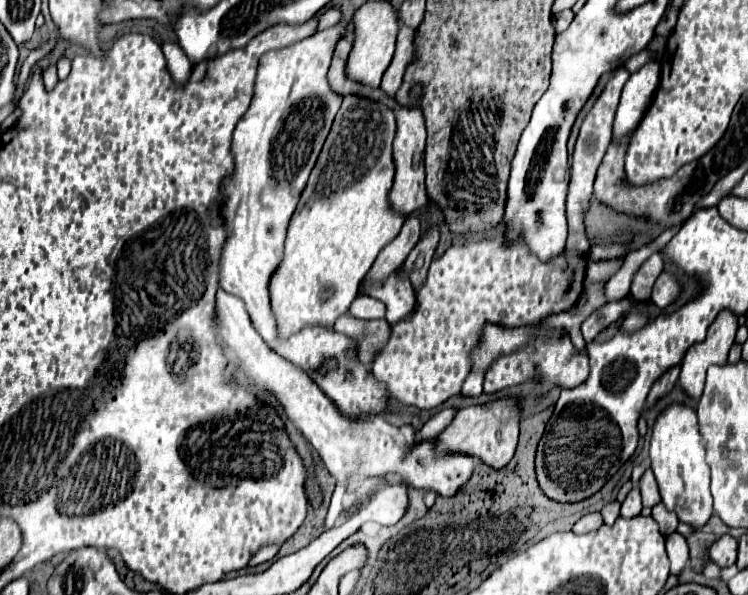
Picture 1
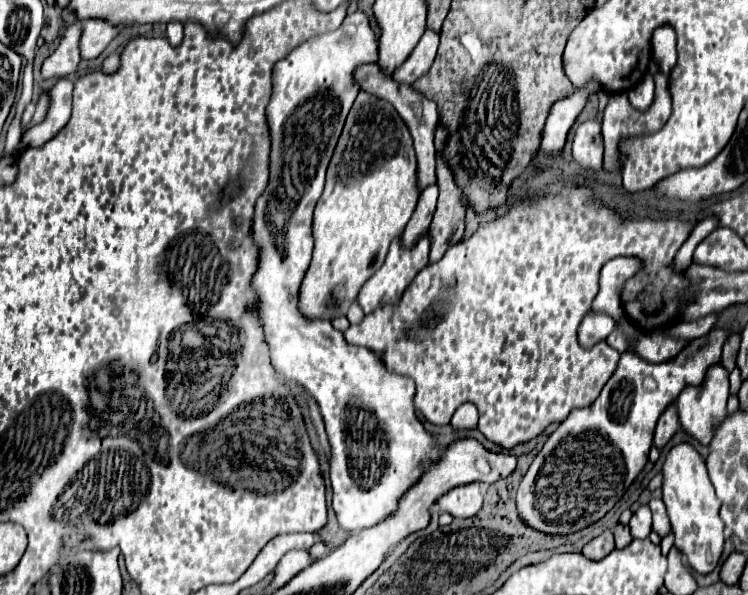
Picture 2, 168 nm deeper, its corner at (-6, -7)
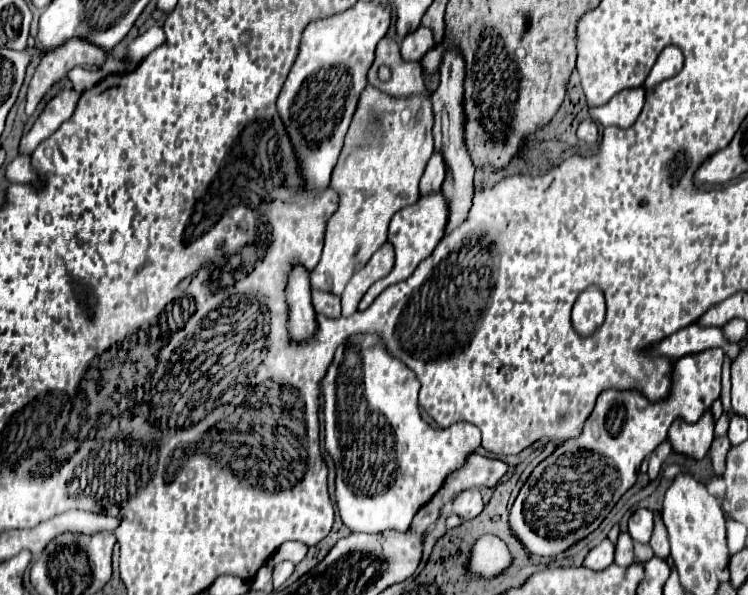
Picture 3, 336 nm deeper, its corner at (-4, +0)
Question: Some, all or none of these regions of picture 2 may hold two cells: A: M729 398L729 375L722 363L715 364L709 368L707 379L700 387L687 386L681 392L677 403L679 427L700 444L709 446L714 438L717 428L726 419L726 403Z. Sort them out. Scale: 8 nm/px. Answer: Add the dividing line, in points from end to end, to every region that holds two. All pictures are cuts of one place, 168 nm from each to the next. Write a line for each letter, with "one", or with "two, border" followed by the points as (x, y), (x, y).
A: one

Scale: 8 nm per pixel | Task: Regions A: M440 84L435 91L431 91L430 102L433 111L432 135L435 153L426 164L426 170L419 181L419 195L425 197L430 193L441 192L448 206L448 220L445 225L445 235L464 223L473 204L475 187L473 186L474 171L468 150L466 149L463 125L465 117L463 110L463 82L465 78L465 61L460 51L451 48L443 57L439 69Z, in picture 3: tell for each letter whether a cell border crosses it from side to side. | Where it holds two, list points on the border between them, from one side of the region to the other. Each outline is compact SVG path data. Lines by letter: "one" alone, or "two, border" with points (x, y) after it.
A: two, border (435, 152), (439, 152), (444, 159), (445, 172), (440, 186), (441, 191)

